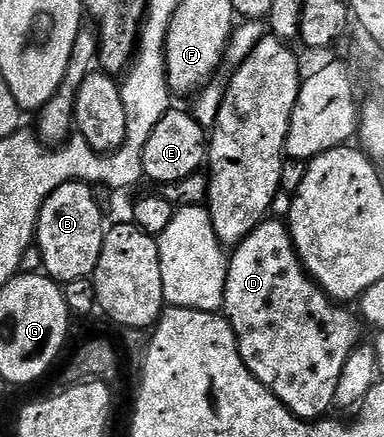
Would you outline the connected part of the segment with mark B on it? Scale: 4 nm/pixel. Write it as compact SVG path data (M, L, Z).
M70 181L45 199L45 203L39 212L37 227L35 228L34 244L39 246L41 259L43 260L42 272L56 283L66 283L77 279L88 279L94 274L97 267L97 259L101 259L101 247L103 246L103 225L104 206L97 203L95 190L86 181Z

